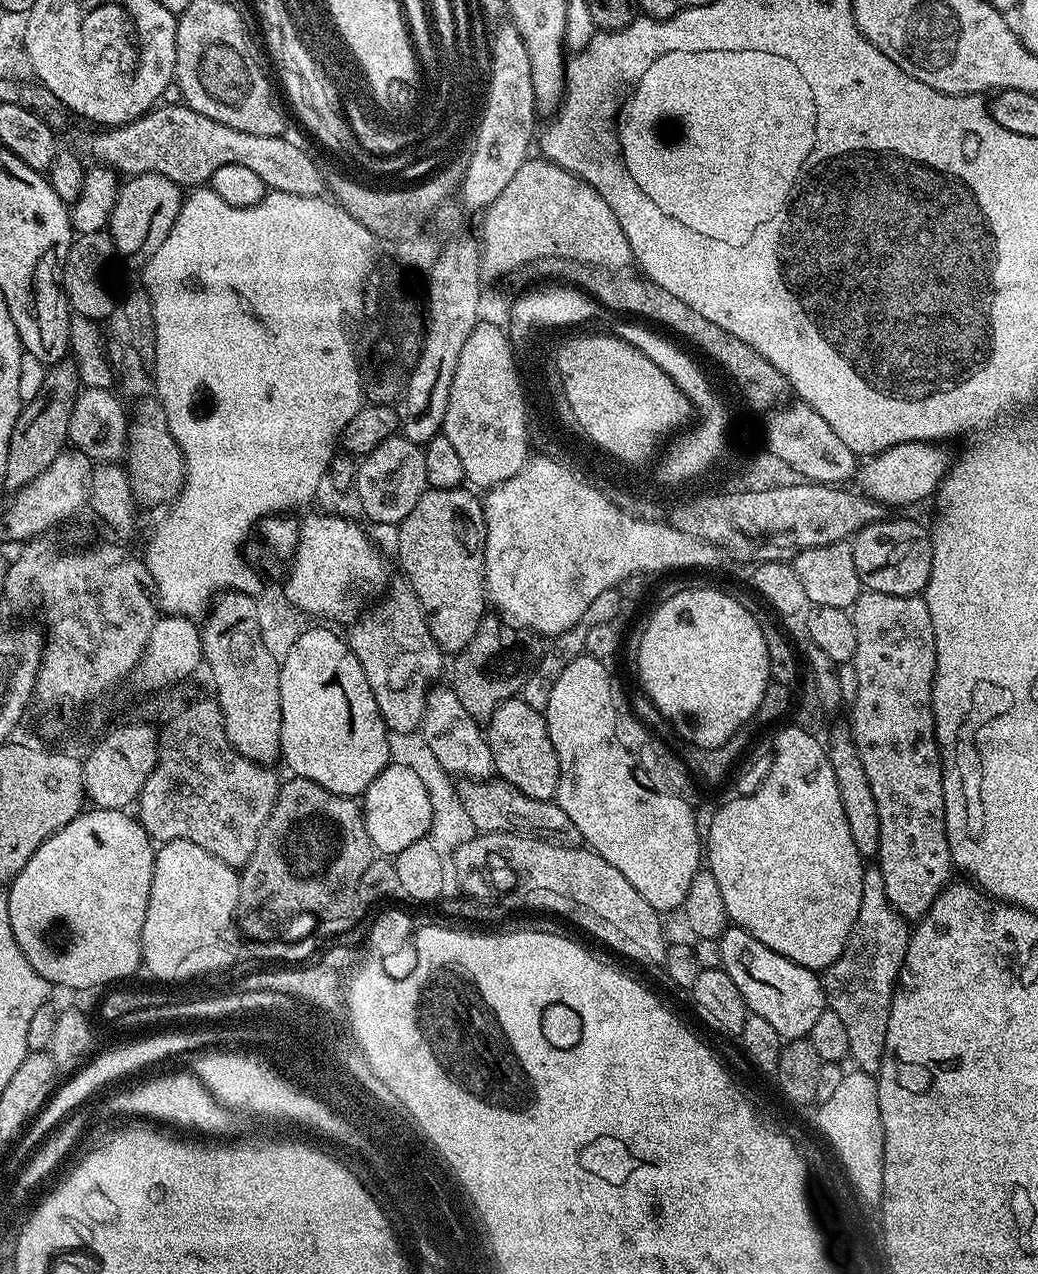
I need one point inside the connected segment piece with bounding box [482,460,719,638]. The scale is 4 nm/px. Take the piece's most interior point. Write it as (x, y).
(551, 546)

